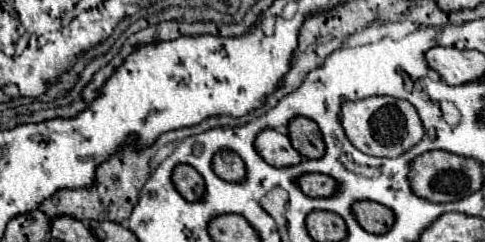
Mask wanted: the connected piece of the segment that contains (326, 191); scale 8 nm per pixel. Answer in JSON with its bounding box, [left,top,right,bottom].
[300,173,338,197]

